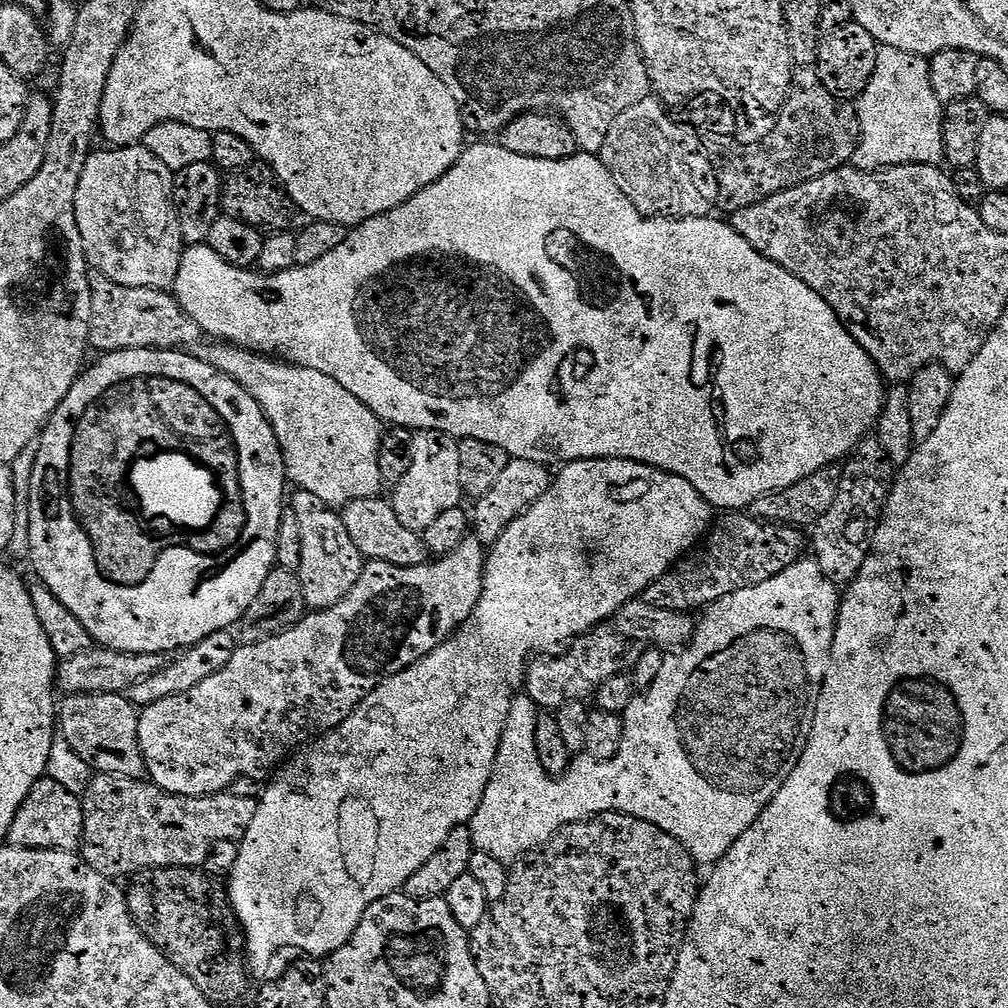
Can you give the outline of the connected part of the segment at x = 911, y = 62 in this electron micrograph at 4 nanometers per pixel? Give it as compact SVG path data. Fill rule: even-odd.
M880 47L874 78L870 78L866 90L854 104L860 123L860 140L854 150L851 167L860 168L863 172L879 172L882 168L893 168L903 164L940 166L945 163L942 142L944 109L940 99L934 94L934 86L930 86L928 66L929 61L925 57L906 54L906 50Z

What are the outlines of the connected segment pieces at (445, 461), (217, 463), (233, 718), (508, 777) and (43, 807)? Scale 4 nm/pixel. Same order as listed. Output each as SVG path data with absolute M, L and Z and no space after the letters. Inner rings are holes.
M416 432L413 437L408 448L408 469L390 495L390 503L402 526L423 533L424 528L444 511L461 507L458 480L460 445L457 437L447 436L444 432Z
M139 348L138 350L110 352L101 355L99 359L100 361L92 369L89 367L87 370L81 371L78 379L72 383L72 389L68 391L62 403L56 407L56 413L44 425L44 430L40 433L38 443L35 445L34 474L30 478L30 498L28 499L28 509L30 510L30 550L28 551L30 565L32 564L33 570L36 571L35 579L44 587L49 588L58 598L58 602L62 602L62 606L66 606L66 610L70 610L70 614L74 614L74 618L78 618L78 622L82 622L82 626L86 626L86 630L99 647L113 648L119 652L133 652L134 654L158 654L159 652L176 654L185 648L193 648L195 644L202 642L202 638L206 638L210 634L222 632L239 625L244 619L244 611L250 606L250 602L254 602L254 598L258 596L258 590L262 590L262 582L266 582L266 578L277 563L276 535L280 532L280 519L286 516L284 455L278 446L278 438L274 434L270 422L262 414L258 402L254 402L254 398L250 398L250 394L246 394L246 390L242 390L242 386L238 386L238 382L234 382L234 378L230 378L214 366L194 358L187 351Z
M468 534L448 556L441 556L418 566L403 568L402 566L394 566L390 562L368 560L354 586L354 590L350 590L350 594L346 594L346 598L342 598L342 602L338 602L329 608L309 611L297 624L293 624L284 632L277 632L274 636L257 639L255 643L248 642L245 648L244 645L237 647L234 658L230 658L230 666L226 666L226 670L206 678L206 682L198 682L198 686L194 686L194 690L190 690L186 694L178 694L174 698L162 698L162 702L154 702L149 708L143 709L139 713L138 742L142 750L147 779L151 783L157 784L163 792L169 792L175 796L212 796L215 792L231 789L232 783L235 780L242 779L243 776L248 780L260 780L264 775L267 777L277 765L287 761L290 754L295 753L301 746L307 745L323 736L325 732L331 732L333 728L337 728L348 717L352 709L361 700L366 699L368 693L374 691L385 677L392 673L401 672L404 668L415 664L423 656L429 656L443 640L447 640L461 624L464 624L480 597L480 590L484 581L485 559L485 545L481 544L475 535Z
M801 558L786 570L774 574L769 580L738 590L734 594L716 601L715 604L707 605L706 611L703 613L705 616L699 617L699 627L690 643L675 654L665 655L658 678L654 679L653 684L643 694L633 698L629 702L628 708L622 713L624 737L618 754L609 760L596 760L587 754L577 755L568 765L563 776L548 776L546 770L542 770L542 762L538 762L538 750L534 750L534 726L538 709L536 703L527 694L517 695L516 699L512 701L510 714L506 718L506 726L502 730L502 738L496 751L496 761L492 767L492 777L486 786L486 794L482 794L482 802L470 821L473 849L490 854L505 862L516 862L543 848L552 839L552 835L568 824L577 824L580 820L593 819L601 816L603 812L621 812L627 816L650 822L654 826L658 826L658 830L666 830L666 834L673 836L691 854L697 865L715 866L719 864L720 857L727 854L730 846L734 846L734 842L738 842L738 838L742 838L742 834L746 834L746 830L750 830L750 826L754 826L756 819L764 812L765 806L778 794L778 790L788 779L788 775L792 773L796 763L800 761L800 755L804 753L804 747L808 744L812 733L812 723L820 691L824 688L824 675L828 673L828 659L832 657L832 643L836 633L836 620L840 617L841 599L842 596L837 585L832 584L824 577L822 570L816 565L815 559Z
M42 779L34 782L26 802L14 814L14 826L10 826L7 843L15 848L30 850L58 850L59 852L76 852L84 839L84 806L81 797L70 794L58 786L58 782Z

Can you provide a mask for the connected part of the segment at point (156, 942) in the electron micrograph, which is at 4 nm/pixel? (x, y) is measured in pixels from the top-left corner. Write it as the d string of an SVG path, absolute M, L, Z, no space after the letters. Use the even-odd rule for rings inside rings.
M143 868L127 881L126 895L128 909L132 921L142 930L142 934L155 946L166 959L214 1006L228 1004L232 1000L232 992L244 992L250 985L250 969L246 963L246 949L242 929L232 910L232 901L223 887L212 884L208 876L203 876L203 871L195 868Z

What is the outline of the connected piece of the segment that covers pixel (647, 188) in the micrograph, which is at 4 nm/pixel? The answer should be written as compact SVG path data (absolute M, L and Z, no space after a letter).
M649 98L638 102L638 106L630 106L610 126L606 134L606 142L602 142L599 152L600 161L610 170L614 182L618 182L618 190L630 198L630 202L638 211L648 218L671 218L674 220L691 220L708 218L713 215L718 198L718 182L715 181L707 155L700 148L699 139L691 127L683 128L668 117L669 109L659 99Z

